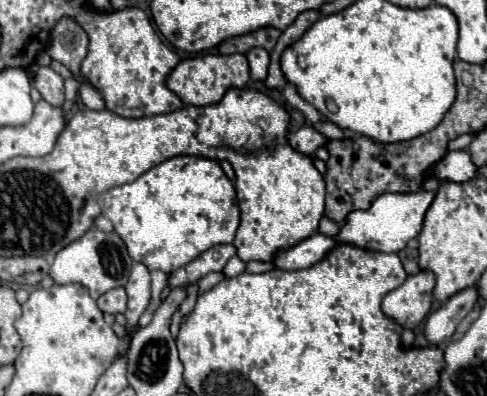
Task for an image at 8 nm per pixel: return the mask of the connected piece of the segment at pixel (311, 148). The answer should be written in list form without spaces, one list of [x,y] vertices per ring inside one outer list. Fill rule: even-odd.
[[[302,126],[300,130],[290,132],[286,138],[288,144],[302,154],[314,154],[316,148],[326,142],[326,138],[320,132],[316,132],[312,126]]]

